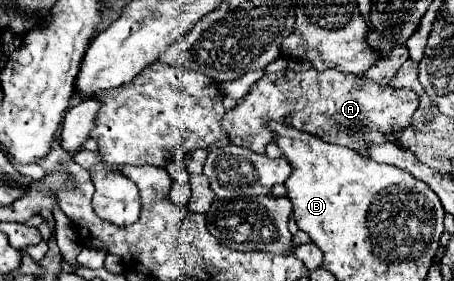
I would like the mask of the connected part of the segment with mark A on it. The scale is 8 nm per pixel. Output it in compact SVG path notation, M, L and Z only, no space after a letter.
M315 68L307 72L281 70L259 78L251 86L251 92L225 114L221 124L225 126L231 144L241 144L257 154L265 154L265 146L275 138L269 128L271 122L293 126L301 132L319 136L325 142L349 146L359 152L367 150L369 142L385 142L387 136L395 136L403 128L411 126L417 106L419 98L415 92L381 86L365 76L357 78L337 70L317 72Z

